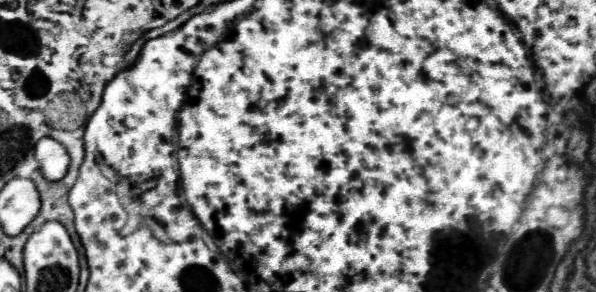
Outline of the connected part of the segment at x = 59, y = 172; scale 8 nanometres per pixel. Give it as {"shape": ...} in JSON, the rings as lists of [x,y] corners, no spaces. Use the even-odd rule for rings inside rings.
{"shape":[[[42,137],[36,143],[36,161],[40,165],[42,175],[50,181],[62,179],[64,173],[68,171],[68,165],[70,165],[70,157],[68,157],[66,147],[52,137]]]}

